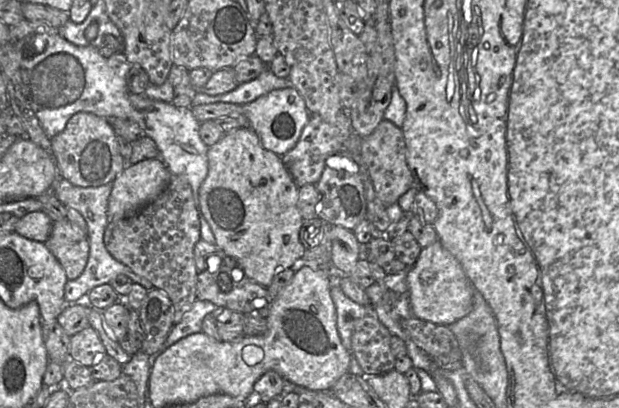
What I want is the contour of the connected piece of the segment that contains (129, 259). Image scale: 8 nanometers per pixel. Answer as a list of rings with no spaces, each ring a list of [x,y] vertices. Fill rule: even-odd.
[[[172,175],[166,189],[153,202],[127,218],[109,222],[104,232],[105,247],[117,261],[168,295],[174,307],[174,325],[191,310],[197,299],[194,247],[200,239],[200,220],[193,192],[180,175]]]

